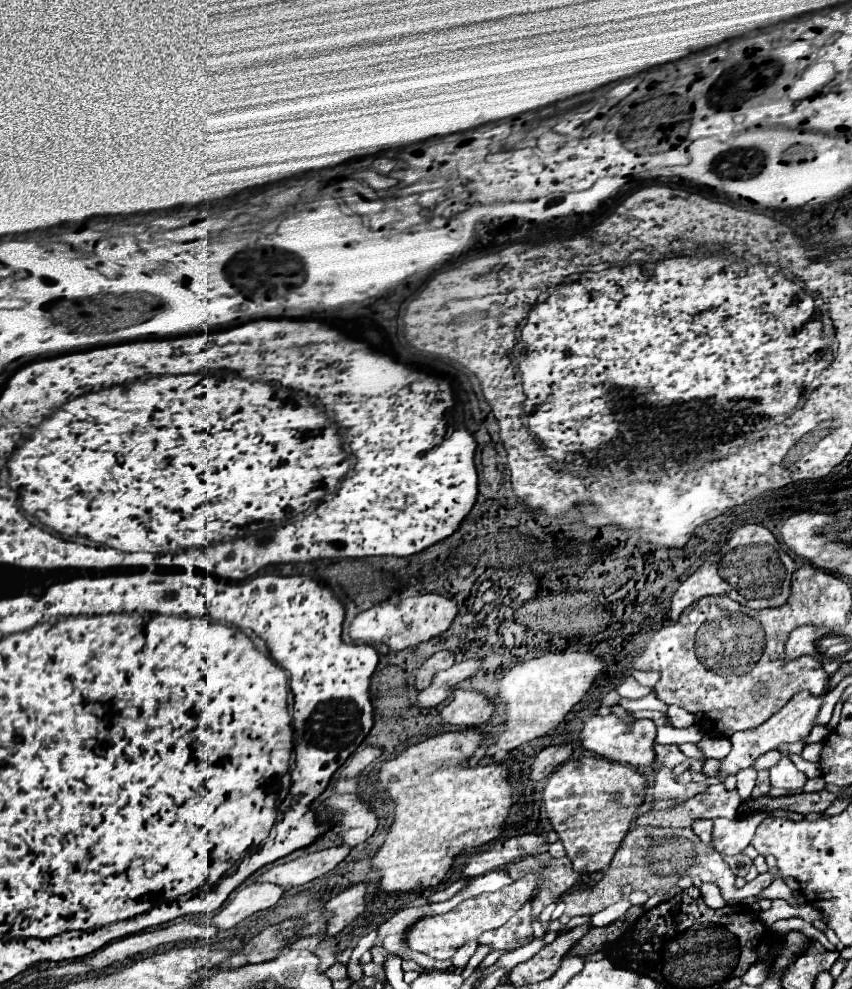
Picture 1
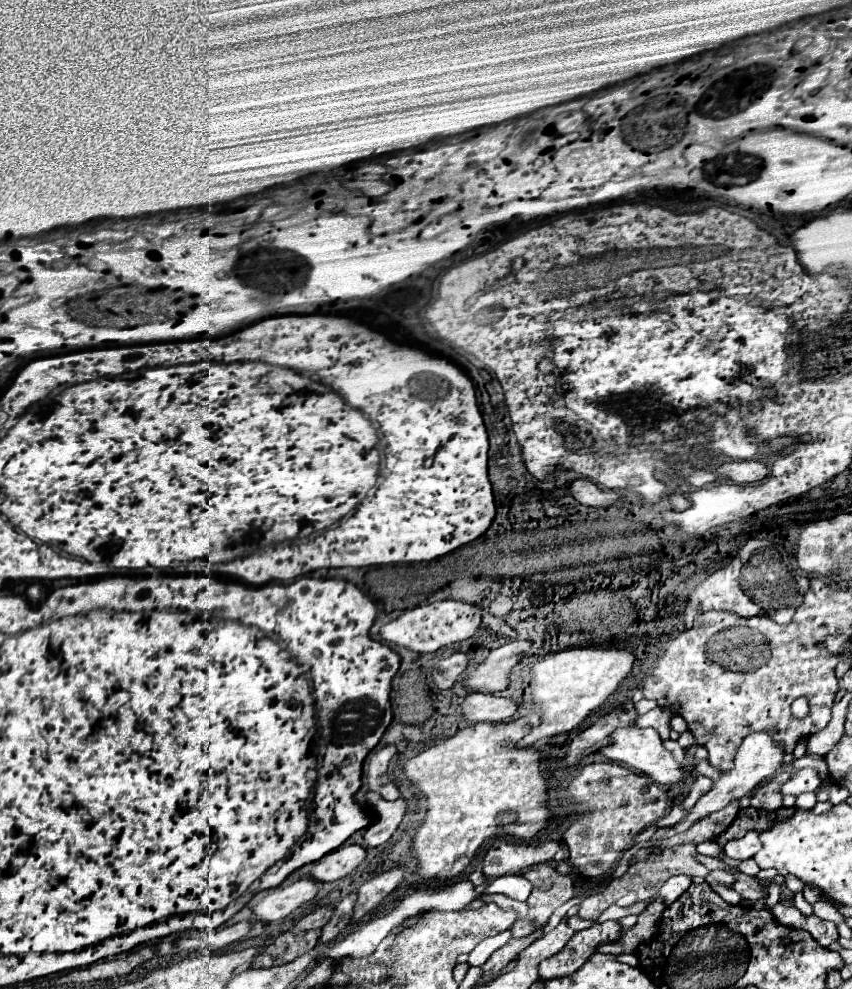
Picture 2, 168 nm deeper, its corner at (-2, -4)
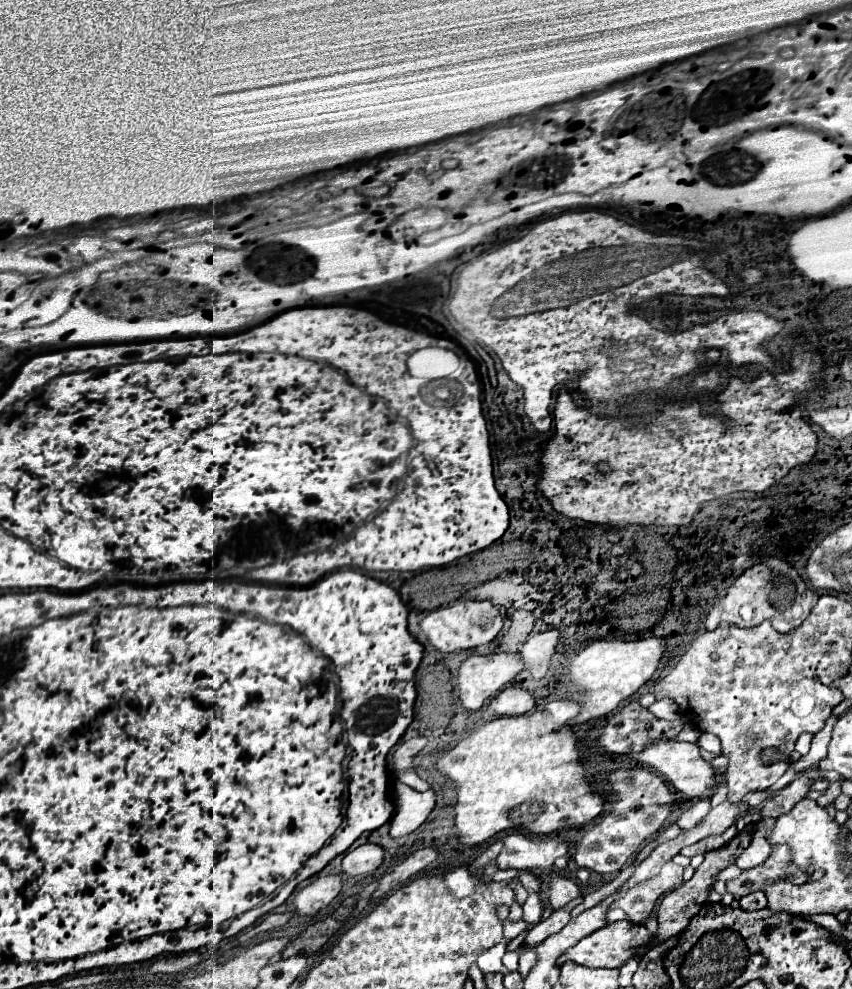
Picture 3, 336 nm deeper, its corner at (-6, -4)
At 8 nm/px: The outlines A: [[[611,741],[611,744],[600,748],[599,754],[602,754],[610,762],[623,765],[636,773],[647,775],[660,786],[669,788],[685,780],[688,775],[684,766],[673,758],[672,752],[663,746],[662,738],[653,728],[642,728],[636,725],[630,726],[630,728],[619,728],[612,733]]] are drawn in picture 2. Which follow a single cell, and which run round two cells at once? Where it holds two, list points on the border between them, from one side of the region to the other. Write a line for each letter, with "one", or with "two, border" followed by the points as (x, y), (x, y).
A: one

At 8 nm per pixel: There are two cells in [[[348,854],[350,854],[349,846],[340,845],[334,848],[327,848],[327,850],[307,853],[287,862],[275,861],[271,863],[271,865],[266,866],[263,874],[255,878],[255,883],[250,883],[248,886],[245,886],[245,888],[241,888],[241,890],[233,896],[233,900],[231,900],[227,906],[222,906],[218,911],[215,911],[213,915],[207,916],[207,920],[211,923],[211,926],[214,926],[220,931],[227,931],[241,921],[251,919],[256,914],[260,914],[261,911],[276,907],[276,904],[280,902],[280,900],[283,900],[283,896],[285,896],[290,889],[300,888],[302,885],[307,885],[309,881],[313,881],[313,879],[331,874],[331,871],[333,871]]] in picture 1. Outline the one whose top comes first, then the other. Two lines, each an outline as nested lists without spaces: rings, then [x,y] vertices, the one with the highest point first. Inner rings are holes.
[[[337,846],[318,852],[307,853],[287,862],[275,861],[266,866],[265,872],[255,878],[255,883],[280,886],[285,893],[307,885],[309,881],[331,874],[350,854],[349,846]]]
[[[250,883],[241,888],[227,906],[222,906],[213,915],[207,916],[207,920],[220,931],[227,931],[261,911],[276,907],[285,894],[282,888],[275,884]]]

